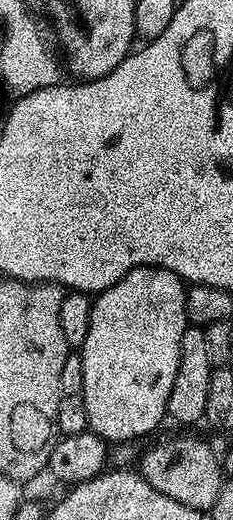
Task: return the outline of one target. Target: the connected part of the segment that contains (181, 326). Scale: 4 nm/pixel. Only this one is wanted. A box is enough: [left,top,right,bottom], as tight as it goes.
[79,265,187,443]

